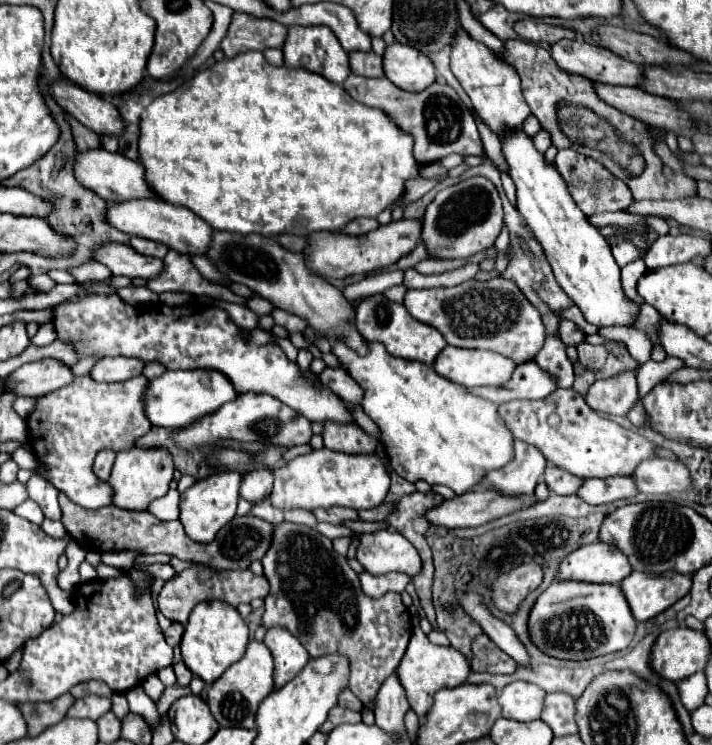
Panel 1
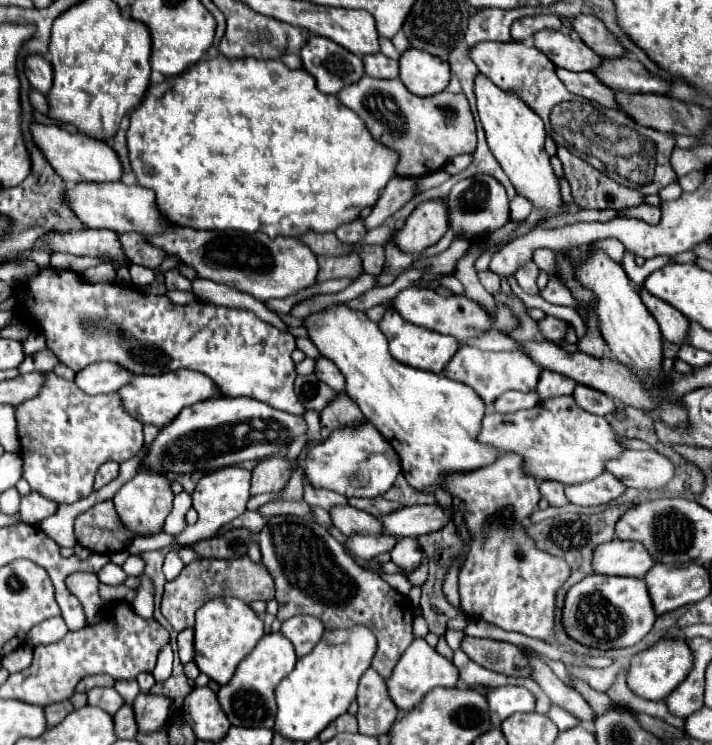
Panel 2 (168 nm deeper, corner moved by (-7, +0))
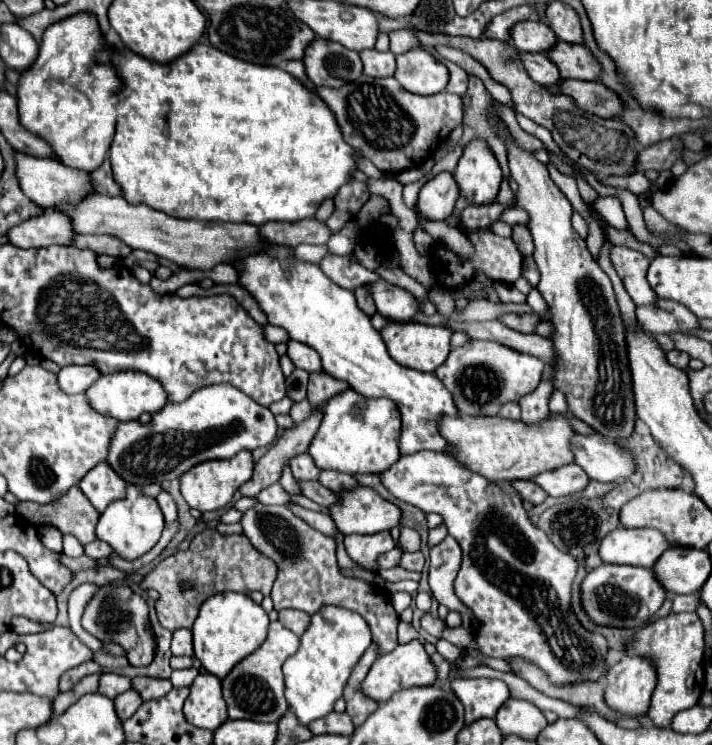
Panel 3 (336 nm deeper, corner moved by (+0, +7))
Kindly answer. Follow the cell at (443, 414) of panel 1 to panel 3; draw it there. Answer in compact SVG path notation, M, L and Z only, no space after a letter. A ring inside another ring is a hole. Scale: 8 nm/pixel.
M259 254L245 258L243 270L239 272L239 286L255 296L267 314L269 324L285 328L291 340L315 348L327 374L345 380L365 398L391 398L397 404L401 412L401 456L421 450L445 452L449 448L449 442L439 434L437 424L441 416L459 416L451 392L435 374L405 368L389 356L379 330L375 330L369 316L357 308L351 290L331 282L315 264L299 262L295 258L291 262L291 276L285 276L277 258Z

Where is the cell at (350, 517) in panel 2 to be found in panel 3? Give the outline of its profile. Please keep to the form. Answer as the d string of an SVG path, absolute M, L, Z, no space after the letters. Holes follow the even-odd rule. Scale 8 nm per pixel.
M299 482L299 486L301 486L301 490L307 498L311 498L313 502L317 502L325 508L331 508L331 506L339 504L339 496L335 496L335 492L321 486L319 482Z

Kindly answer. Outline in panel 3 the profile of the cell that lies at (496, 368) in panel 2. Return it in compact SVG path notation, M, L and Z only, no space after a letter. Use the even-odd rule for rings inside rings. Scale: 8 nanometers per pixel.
M469 340L465 346L453 348L447 360L435 370L435 376L453 394L453 400L461 414L469 416L497 416L501 404L519 400L533 392L543 378L545 364L529 354L511 350L499 342Z

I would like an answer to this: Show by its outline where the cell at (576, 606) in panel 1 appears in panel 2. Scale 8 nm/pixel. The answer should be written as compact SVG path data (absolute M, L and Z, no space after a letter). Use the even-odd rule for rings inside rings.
M594 573L568 591L562 621L572 639L598 649L614 649L636 645L652 629L656 611L652 607L644 579Z

